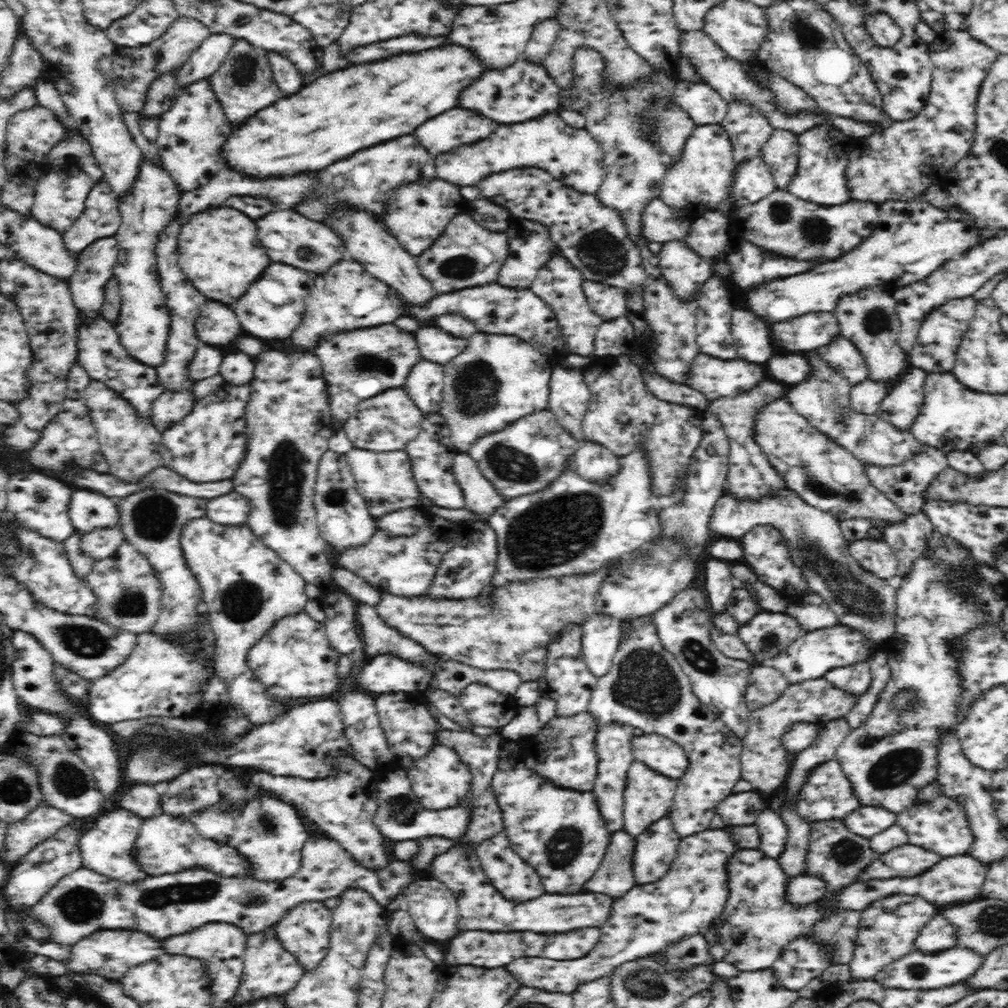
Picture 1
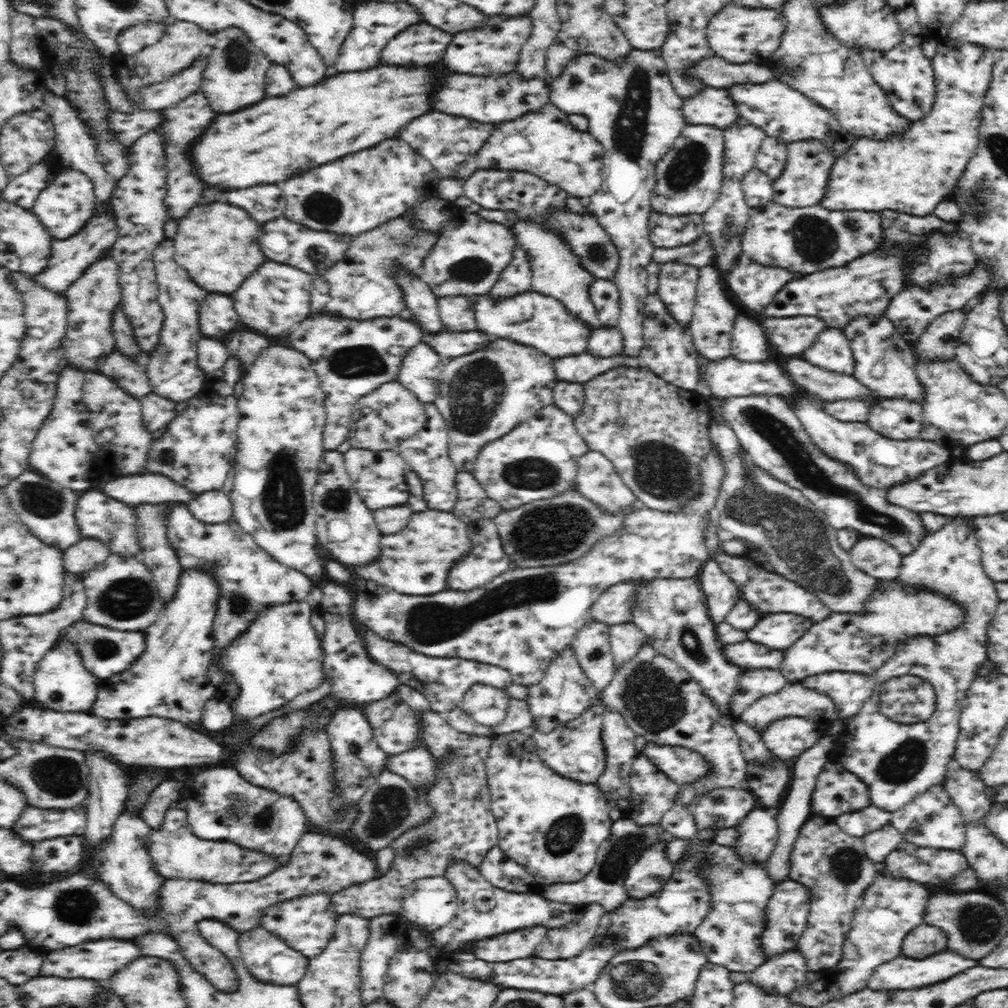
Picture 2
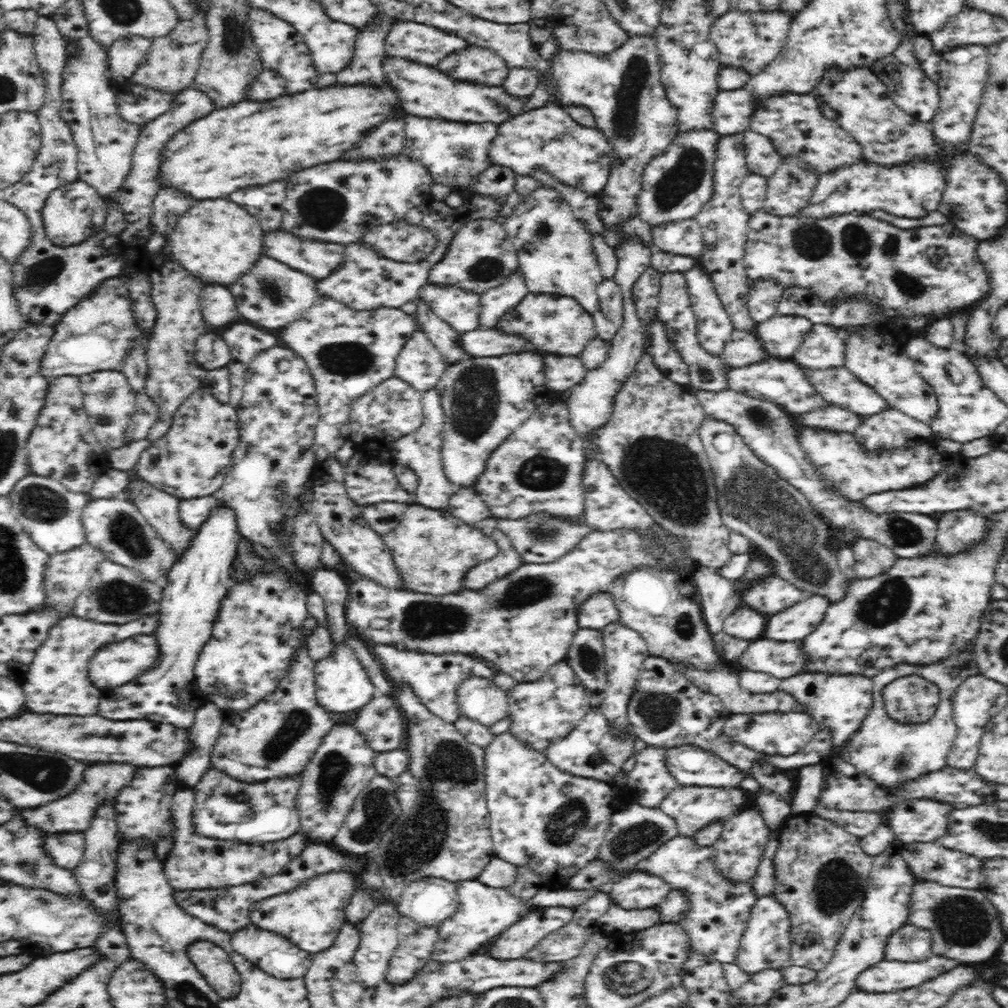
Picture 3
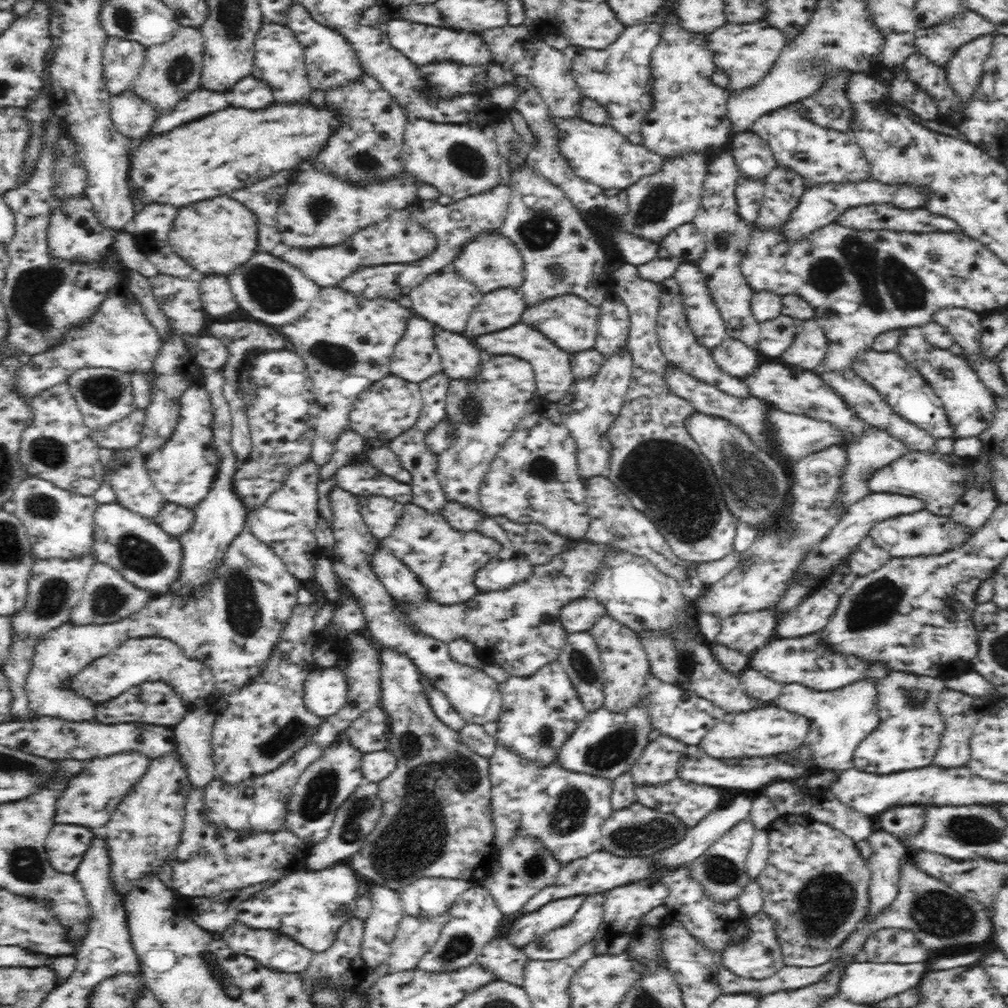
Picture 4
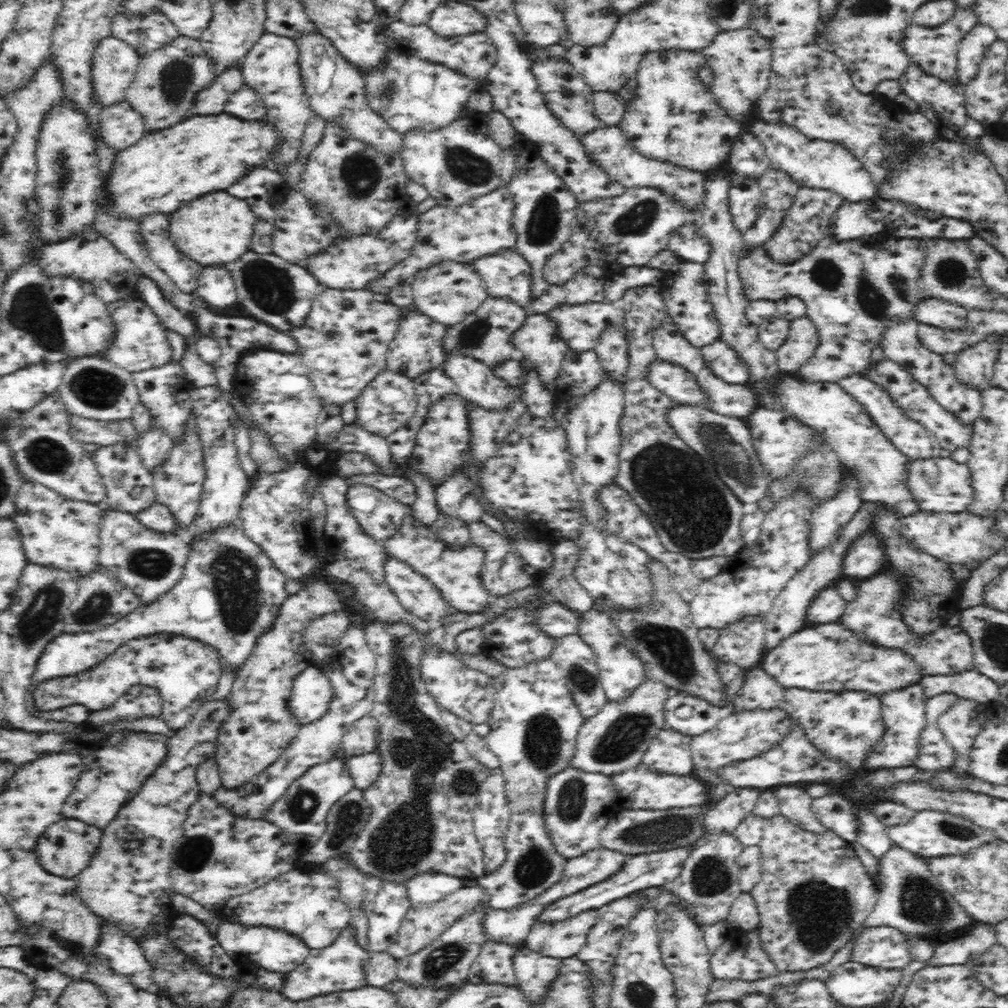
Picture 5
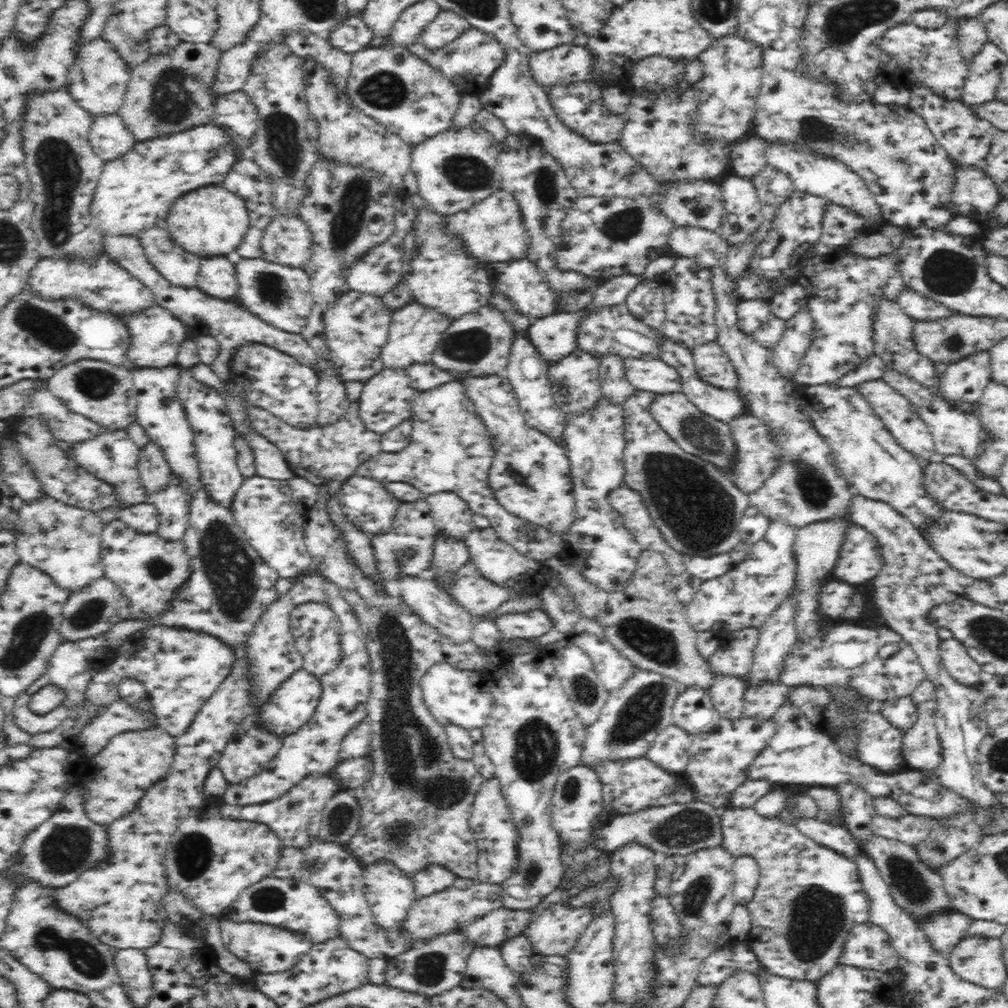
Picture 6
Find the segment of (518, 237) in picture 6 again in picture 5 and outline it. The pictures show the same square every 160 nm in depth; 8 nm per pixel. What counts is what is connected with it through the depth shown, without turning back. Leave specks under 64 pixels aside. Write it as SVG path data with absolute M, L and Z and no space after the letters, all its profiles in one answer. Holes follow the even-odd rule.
M505 186L479 196L478 199L472 199L471 204L460 207L442 207L435 204L418 216L418 242L413 248L411 258L397 262L388 272L370 282L366 289L386 295L395 284L411 281L418 271L430 268L433 264L454 260L459 263L472 263L490 254L515 249L517 237L512 228L514 208L512 195Z

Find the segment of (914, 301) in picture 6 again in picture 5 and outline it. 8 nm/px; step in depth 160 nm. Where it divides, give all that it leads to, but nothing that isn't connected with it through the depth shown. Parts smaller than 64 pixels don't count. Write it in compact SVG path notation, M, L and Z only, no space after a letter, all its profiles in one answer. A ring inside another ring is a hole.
M922 299L916 310L914 319L920 324L929 324L946 330L961 329L967 324L970 312L958 304L940 299Z

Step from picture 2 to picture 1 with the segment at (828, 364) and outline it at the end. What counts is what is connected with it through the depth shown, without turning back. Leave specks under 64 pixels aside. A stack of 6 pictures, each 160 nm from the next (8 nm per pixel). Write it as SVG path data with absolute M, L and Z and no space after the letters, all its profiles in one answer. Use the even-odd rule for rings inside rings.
M842 335L834 337L832 342L818 348L818 354L852 385L867 378L868 369L863 354L854 346L854 342Z

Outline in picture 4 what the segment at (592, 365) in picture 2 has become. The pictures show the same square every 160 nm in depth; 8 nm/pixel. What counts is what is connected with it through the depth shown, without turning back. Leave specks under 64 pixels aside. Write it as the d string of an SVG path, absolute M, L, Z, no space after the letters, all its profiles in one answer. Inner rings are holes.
M516 324L512 328L502 330L502 332L492 332L492 334L486 334L486 336L478 336L476 344L478 344L476 347L484 352L485 359L494 355L512 355L528 360L534 369L537 393L552 402L559 401L575 383L571 373L571 353L557 347L542 332L534 330L528 324Z

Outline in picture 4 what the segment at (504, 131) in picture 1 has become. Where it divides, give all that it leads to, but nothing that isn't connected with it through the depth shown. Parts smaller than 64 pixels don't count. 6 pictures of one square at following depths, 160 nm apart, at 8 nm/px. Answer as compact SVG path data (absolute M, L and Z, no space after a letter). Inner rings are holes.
M580 118L550 119L560 135L558 149L574 169L575 175L601 188L626 190L632 184L637 184L641 178L658 173L664 164L664 157L647 149L643 144L630 143L630 140L610 125L592 124Z

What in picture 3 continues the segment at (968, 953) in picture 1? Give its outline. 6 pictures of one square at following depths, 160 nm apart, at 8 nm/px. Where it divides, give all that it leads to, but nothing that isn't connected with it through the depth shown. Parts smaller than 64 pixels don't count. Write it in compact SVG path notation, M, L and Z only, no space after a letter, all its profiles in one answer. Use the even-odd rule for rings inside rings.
M931 956L924 962L882 960L858 975L855 990L864 992L898 992L920 986L958 966L956 960L944 956Z

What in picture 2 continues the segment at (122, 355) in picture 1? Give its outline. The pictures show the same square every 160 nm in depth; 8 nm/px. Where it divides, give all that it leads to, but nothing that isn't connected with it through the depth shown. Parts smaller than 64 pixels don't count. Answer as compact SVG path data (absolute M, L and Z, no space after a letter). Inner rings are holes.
M117 347L108 356L98 360L95 372L112 377L122 390L138 400L152 393L144 363L124 356Z

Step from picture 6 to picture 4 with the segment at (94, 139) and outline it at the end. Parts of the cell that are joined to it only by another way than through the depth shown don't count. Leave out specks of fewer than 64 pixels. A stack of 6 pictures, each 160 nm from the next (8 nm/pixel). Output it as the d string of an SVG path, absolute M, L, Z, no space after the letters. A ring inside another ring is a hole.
M132 90L113 96L110 101L110 118L116 130L127 138L141 140L157 120L157 110Z

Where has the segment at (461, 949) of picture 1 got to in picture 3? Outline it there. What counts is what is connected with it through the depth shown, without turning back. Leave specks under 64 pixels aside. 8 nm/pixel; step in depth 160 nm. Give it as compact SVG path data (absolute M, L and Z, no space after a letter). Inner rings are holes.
M562 906L534 908L522 920L509 926L498 939L493 940L488 955L504 960L524 958L548 934L568 924L574 910L575 907Z

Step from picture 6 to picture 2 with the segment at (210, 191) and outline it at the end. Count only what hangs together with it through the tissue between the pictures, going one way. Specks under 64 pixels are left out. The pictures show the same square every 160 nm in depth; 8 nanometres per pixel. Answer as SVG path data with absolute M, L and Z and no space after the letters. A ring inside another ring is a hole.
M222 202L196 206L178 222L178 232L174 236L174 260L198 286L210 292L232 294L244 278L266 262L266 256L258 246L258 236L260 224L242 208Z

